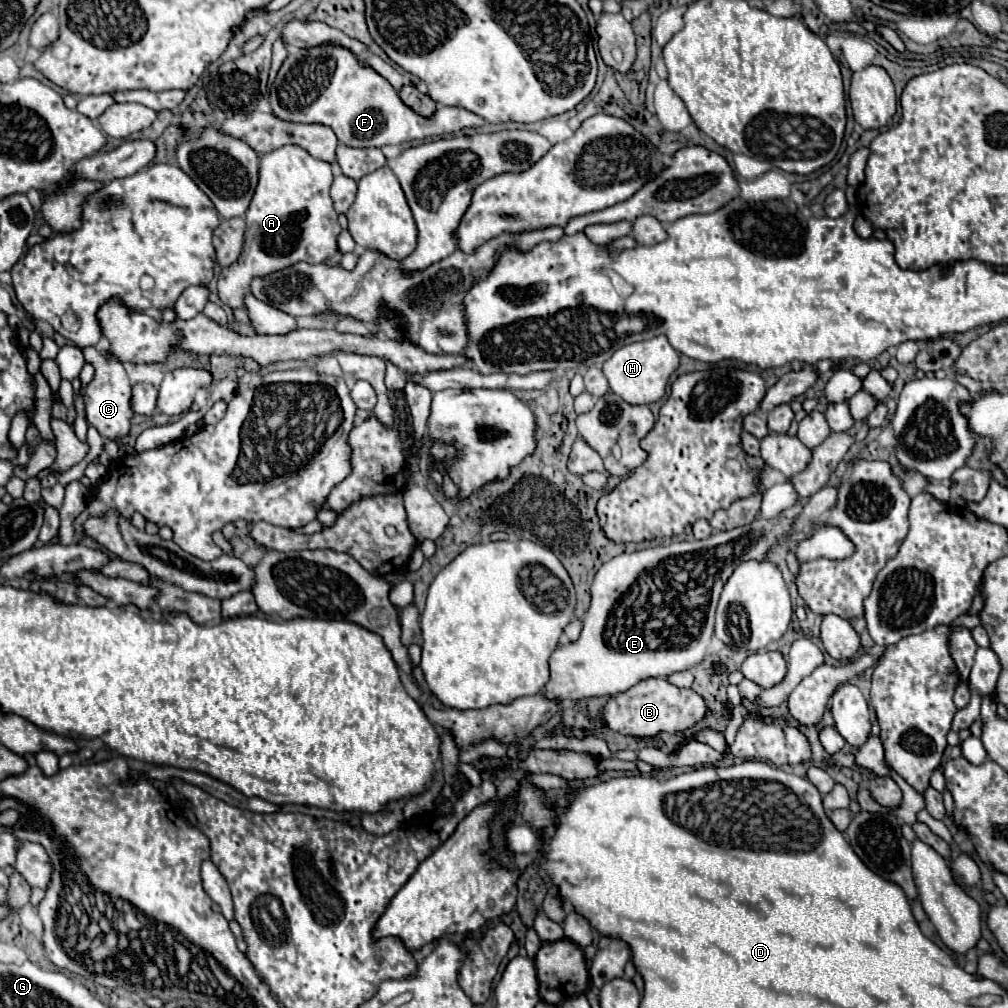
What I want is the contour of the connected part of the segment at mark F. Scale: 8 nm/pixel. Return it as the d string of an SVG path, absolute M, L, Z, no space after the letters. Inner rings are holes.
M333 45L293 51L273 81L269 103L273 115L279 119L327 125L335 131L339 143L349 147L399 145L443 133L455 133L465 127L481 127L485 123L483 117L461 107L439 105L431 117L415 115L415 111L399 99L399 93L387 79L371 67L361 65L351 51Z

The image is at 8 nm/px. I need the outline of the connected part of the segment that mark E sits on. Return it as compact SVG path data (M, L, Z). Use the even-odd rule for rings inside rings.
M777 483L765 491L761 515L751 525L715 533L703 541L675 541L651 549L621 553L603 563L591 585L591 605L583 619L579 639L559 645L549 659L551 677L545 685L547 697L583 699L617 695L645 677L669 677L677 671L687 671L693 665L699 665L705 659L713 637L715 609L725 581L739 563L747 559L765 559L767 551L789 531L793 519L785 519L783 511L795 503L797 495L791 483Z

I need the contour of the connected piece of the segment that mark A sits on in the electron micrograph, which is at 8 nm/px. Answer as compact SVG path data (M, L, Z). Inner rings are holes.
M285 145L281 149L275 149L273 153L265 153L261 157L261 167L259 167L259 185L253 195L253 201L245 213L245 243L239 259L225 267L217 279L217 289L219 297L223 303L229 307L243 307L243 297L249 291L249 281L253 277L263 277L273 271L285 269L289 265L295 265L297 261L307 261L307 263L323 263L331 255L337 253L337 237L341 233L337 213L333 209L329 189L333 183L333 173L331 165L325 161L319 161L311 157L307 151L303 151L297 145Z

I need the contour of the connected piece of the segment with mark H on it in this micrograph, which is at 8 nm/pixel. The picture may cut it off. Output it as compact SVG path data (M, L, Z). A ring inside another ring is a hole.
M657 335L653 339L629 343L617 349L613 357L603 363L603 373L615 395L619 395L631 405L649 405L665 395L669 377L671 373L677 371L677 367L679 367L679 353L671 347L665 335Z

